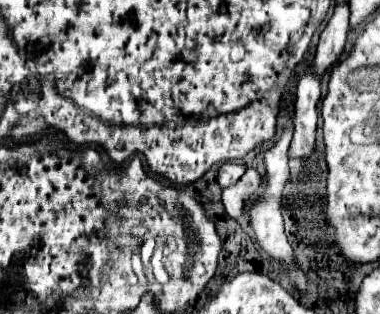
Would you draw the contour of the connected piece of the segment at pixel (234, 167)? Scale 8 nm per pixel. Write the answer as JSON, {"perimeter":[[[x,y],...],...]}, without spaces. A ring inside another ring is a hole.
{"perimeter":[[[223,163],[221,169],[219,169],[219,185],[229,187],[235,181],[239,181],[243,173],[245,173],[245,165],[241,165],[241,163]]]}

